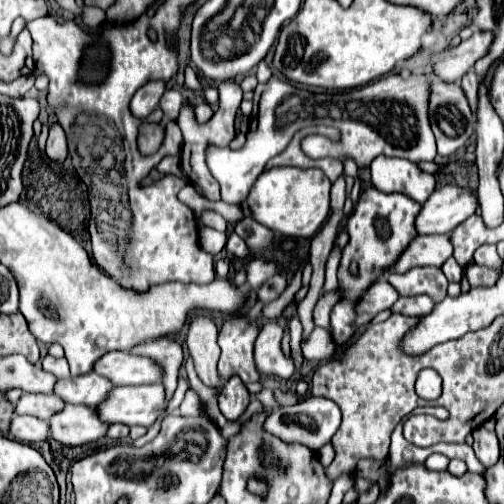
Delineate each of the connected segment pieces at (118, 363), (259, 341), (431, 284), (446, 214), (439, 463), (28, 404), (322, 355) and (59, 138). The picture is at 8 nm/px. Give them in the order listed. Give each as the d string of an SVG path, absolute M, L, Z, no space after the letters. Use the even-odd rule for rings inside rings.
M109 351L95 363L95 373L113 381L113 385L149 385L159 383L161 365L149 357L131 355L127 351Z
M269 321L261 327L254 344L256 367L261 374L289 379L293 375L293 361L287 361L279 351L281 351L281 325Z
M413 267L405 273L387 275L387 281L399 291L401 297L427 293L439 303L447 295L447 279L443 271L437 271L435 267Z
M443 185L433 191L417 217L419 235L451 233L461 221L469 219L479 207L477 193L467 187Z
M431 455L431 457L425 461L425 469L429 469L429 471L447 469L447 463L449 463L447 457L443 457L443 455Z
M23 393L19 403L15 405L15 413L19 415L33 415L43 421L49 421L57 409L63 409L65 403L57 395L35 395L35 393Z
M315 327L315 331L301 345L301 349L305 353L305 359L313 359L311 353L317 353L317 361L329 361L337 353L337 347L335 347L331 335L325 329L321 329L321 327Z
M53 123L47 139L47 157L53 163L63 163L67 159L67 139L59 123Z

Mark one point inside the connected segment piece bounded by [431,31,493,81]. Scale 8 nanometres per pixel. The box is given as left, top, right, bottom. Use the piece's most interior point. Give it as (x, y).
(461, 59)

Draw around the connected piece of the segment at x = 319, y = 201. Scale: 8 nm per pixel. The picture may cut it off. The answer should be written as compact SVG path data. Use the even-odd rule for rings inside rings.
M273 167L259 175L247 201L243 203L245 217L253 217L261 225L273 229L281 237L311 239L325 225L331 213L329 201L331 181L321 169L299 169L299 167Z

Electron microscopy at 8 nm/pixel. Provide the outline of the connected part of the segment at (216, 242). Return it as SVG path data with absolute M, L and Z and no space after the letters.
M202 229L199 234L201 247L211 255L221 253L221 249L225 247L225 241L227 241L227 235L219 231L203 231Z

